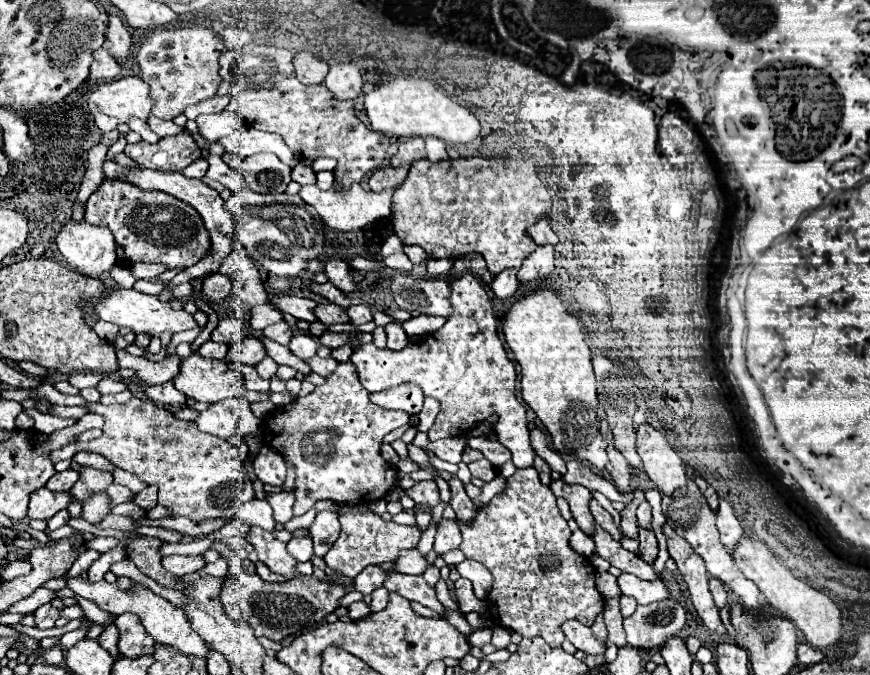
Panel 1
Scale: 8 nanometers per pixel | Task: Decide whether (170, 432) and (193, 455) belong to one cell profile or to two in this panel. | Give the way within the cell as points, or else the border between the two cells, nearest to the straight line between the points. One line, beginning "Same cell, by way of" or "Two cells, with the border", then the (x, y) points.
Same cell, by way of (185, 439)

